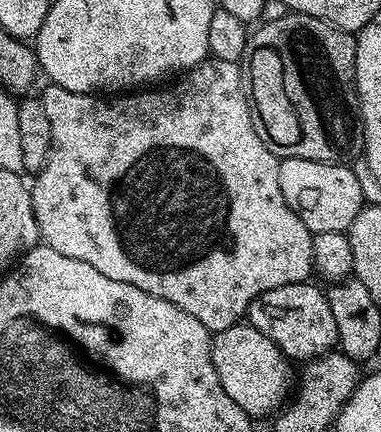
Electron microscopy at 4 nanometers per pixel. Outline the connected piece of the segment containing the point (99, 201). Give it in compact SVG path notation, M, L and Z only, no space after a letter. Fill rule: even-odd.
M210 57L194 66L182 78L185 78L182 82L177 82L166 90L145 88L124 96L80 94L67 92L67 88L52 84L46 85L46 90L40 91L39 97L43 108L47 108L47 120L51 120L51 148L43 168L31 182L33 211L35 224L41 233L40 241L44 245L55 248L55 252L63 252L63 256L71 256L71 260L83 260L91 264L91 268L103 272L103 276L111 276L111 280L123 280L123 284L151 292L151 296L159 296L183 308L183 312L191 312L191 316L195 316L199 324L203 324L210 332L216 332L238 325L248 315L252 302L263 292L279 288L283 284L310 281L315 270L315 235L305 227L303 220L299 220L299 216L295 216L287 200L283 200L283 188L279 188L281 163L273 155L271 148L267 148L267 144L259 140L259 132L255 132L242 67L235 62Z

